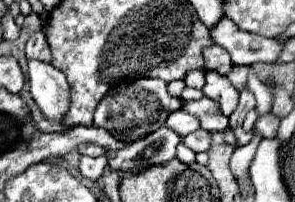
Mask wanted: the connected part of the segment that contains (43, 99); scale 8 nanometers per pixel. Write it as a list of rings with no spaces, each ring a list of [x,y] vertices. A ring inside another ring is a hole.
[[[27,60],[29,64],[29,86],[31,86],[31,94],[33,100],[39,104],[39,108],[43,110],[43,114],[49,120],[63,120],[63,112],[67,110],[67,80],[65,74],[57,68],[53,68],[49,62],[39,62],[39,60]]]

